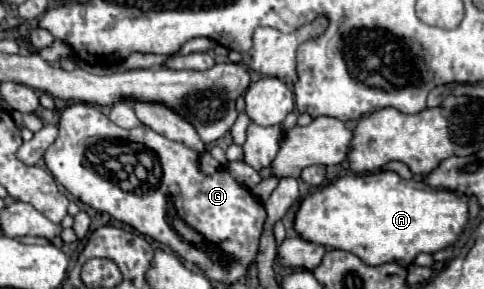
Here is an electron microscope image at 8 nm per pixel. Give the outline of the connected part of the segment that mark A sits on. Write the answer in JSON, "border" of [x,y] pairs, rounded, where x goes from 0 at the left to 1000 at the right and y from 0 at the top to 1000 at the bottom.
{"border":[[[802,588],[748,602],[748,609],[731,609],[731,602],[707,609],[694,630],[682,630],[678,644],[649,657],[624,692],[607,761],[607,789],[628,830],[665,844],[674,858],[727,872],[760,920],[785,920],[802,907],[847,920],[868,872],[897,879],[905,865],[938,851],[950,830],[963,775],[967,775],[963,671],[893,651],[880,630],[864,630],[864,623],[835,623],[818,595],[802,595]]]}

